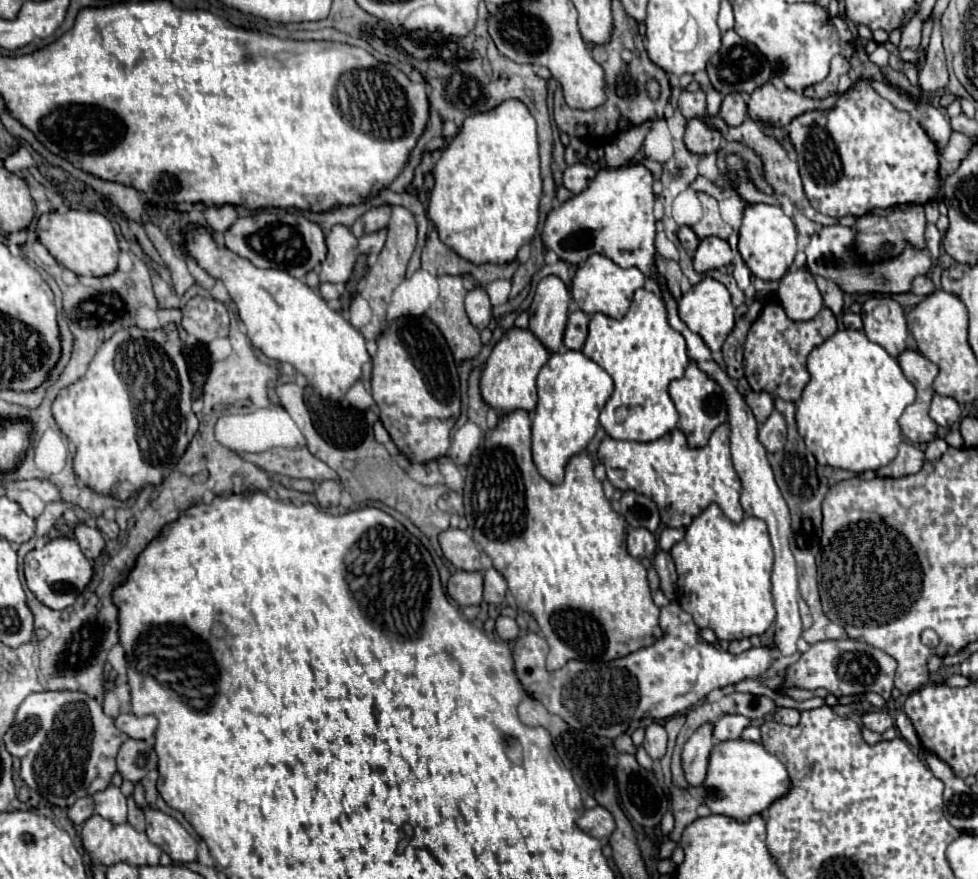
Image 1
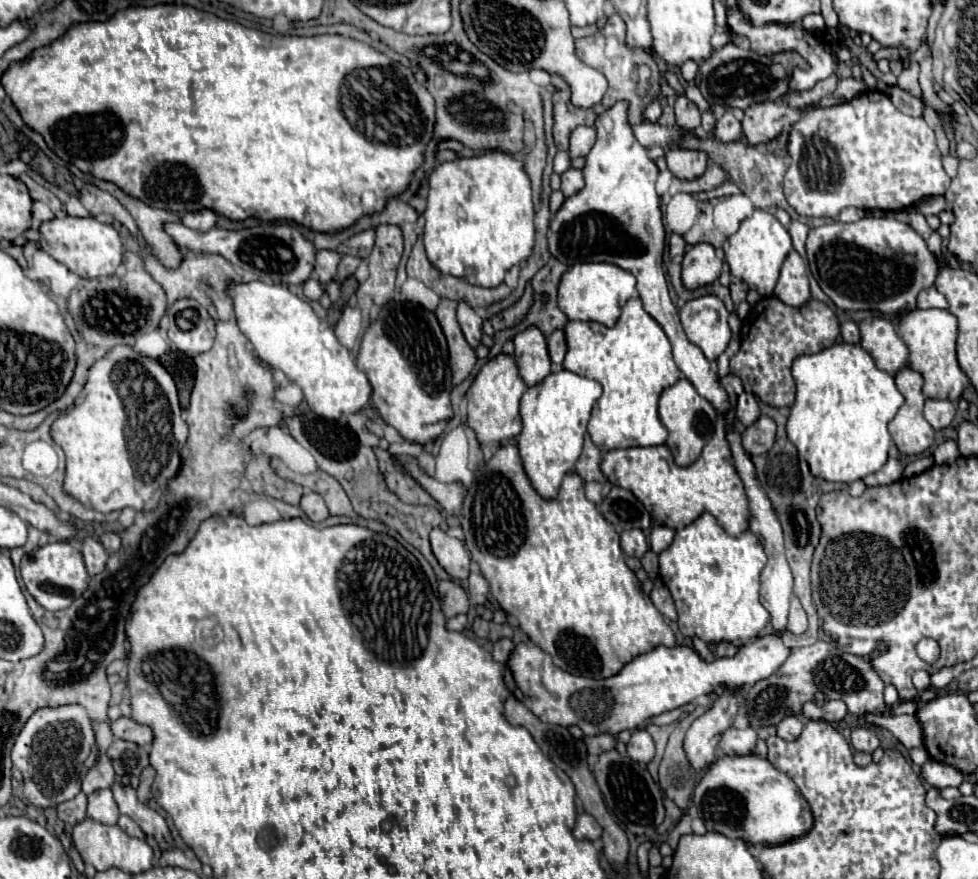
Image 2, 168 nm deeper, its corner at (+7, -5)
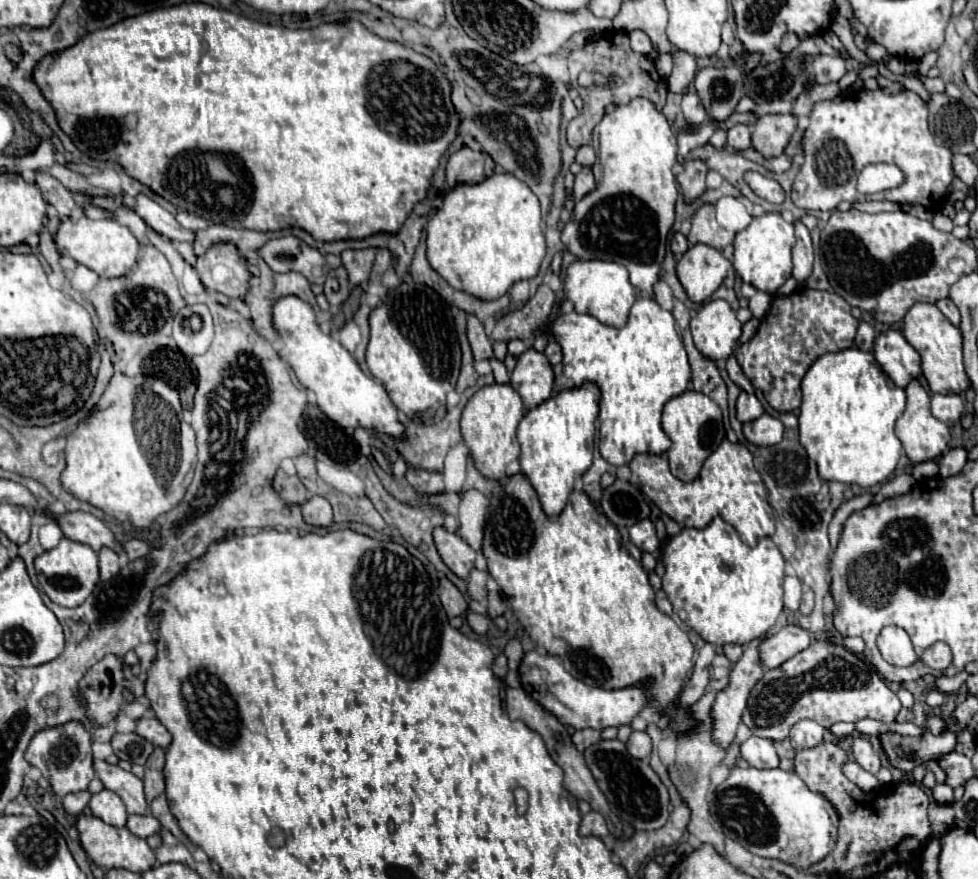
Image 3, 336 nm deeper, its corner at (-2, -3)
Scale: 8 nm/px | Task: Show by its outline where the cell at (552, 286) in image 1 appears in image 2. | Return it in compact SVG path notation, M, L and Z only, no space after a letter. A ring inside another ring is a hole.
M535 326L517 334L515 340L515 364L519 364L519 376L525 384L539 384L547 372L551 372L551 360L547 352L547 338Z

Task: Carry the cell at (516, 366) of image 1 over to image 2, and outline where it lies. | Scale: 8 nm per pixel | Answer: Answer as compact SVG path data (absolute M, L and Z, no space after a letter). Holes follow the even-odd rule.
M499 354L491 362L487 362L477 378L473 380L471 388L467 390L467 424L475 430L479 444L489 444L491 448L499 448L501 444L513 442L521 432L519 420L519 400L525 392L525 384L519 376L513 356Z

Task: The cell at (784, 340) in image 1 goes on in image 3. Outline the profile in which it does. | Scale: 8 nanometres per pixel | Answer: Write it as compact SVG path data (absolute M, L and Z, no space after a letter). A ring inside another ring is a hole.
M804 286L788 296L774 296L770 310L760 320L756 336L746 344L736 346L734 356L746 378L764 394L774 410L794 412L802 402L800 382L812 362L826 352L850 348L856 328L858 320L850 314L850 306L844 298Z

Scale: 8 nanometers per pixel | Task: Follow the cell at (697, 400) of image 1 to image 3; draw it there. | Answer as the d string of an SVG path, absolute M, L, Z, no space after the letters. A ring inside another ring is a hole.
M686 390L680 396L674 396L666 402L662 412L662 428L670 436L672 446L666 452L670 470L678 478L684 478L684 482L690 482L700 472L704 460L716 446L724 440L724 424L722 424L722 410L716 402L712 402L706 394L700 394L696 390Z

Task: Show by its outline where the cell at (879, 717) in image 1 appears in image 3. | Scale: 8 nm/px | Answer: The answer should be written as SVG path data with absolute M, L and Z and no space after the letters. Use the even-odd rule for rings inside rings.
M854 736L854 742L852 742L852 754L854 754L854 760L868 772L876 774L878 768L880 768L880 758L878 754L874 752L872 744L864 738L864 736Z

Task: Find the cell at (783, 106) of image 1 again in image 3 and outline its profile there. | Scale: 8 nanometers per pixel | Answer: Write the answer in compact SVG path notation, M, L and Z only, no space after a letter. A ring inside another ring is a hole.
M794 114L760 116L752 128L752 146L764 156L780 156L796 130Z

